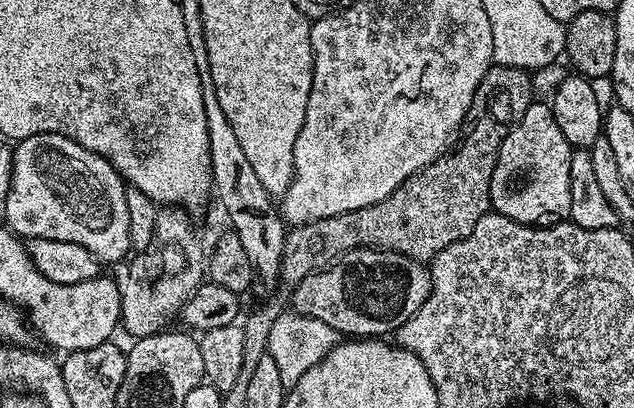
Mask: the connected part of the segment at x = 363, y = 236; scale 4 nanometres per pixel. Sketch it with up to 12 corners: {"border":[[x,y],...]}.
{"border":[[490,65],[452,148],[379,203],[290,228],[280,280],[352,249],[429,263],[491,209],[534,100]]}

